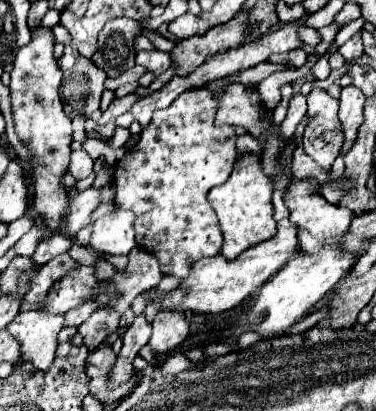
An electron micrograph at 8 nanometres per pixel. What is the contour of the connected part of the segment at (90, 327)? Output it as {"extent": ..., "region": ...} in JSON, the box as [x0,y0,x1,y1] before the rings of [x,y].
{"extent":[79,308,119,350],"region":[[[97,308],[81,326],[79,334],[85,340],[85,346],[89,350],[101,346],[101,342],[119,328],[119,314],[111,308]]]}

